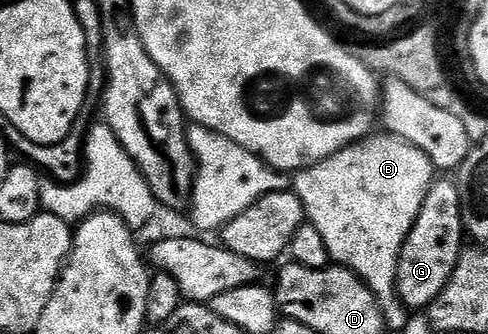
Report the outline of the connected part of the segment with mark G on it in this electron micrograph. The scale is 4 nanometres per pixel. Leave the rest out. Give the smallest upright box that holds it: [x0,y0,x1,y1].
[397,181,466,311]

